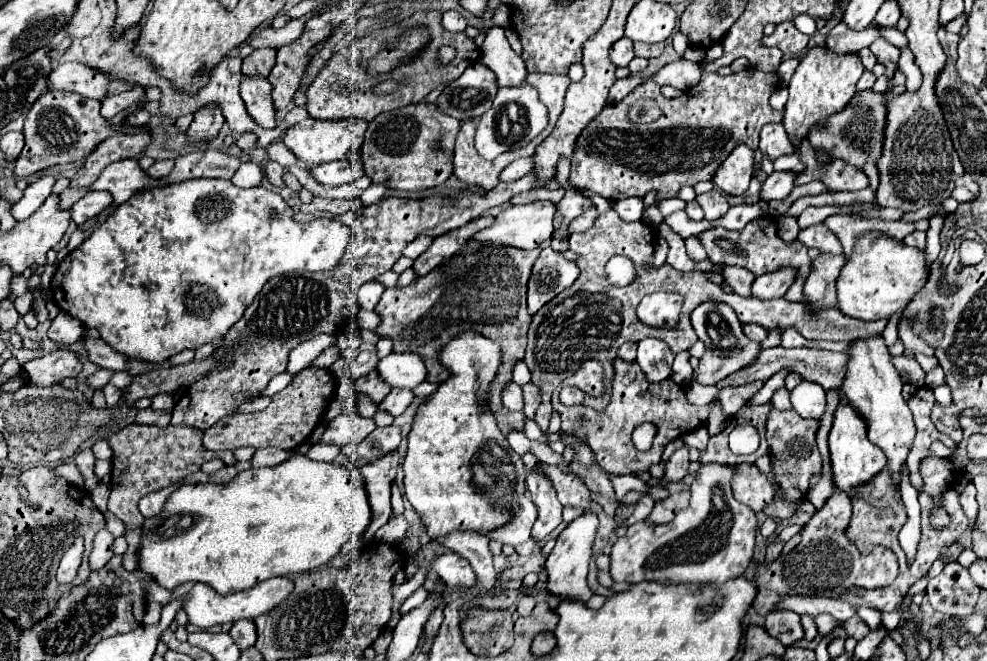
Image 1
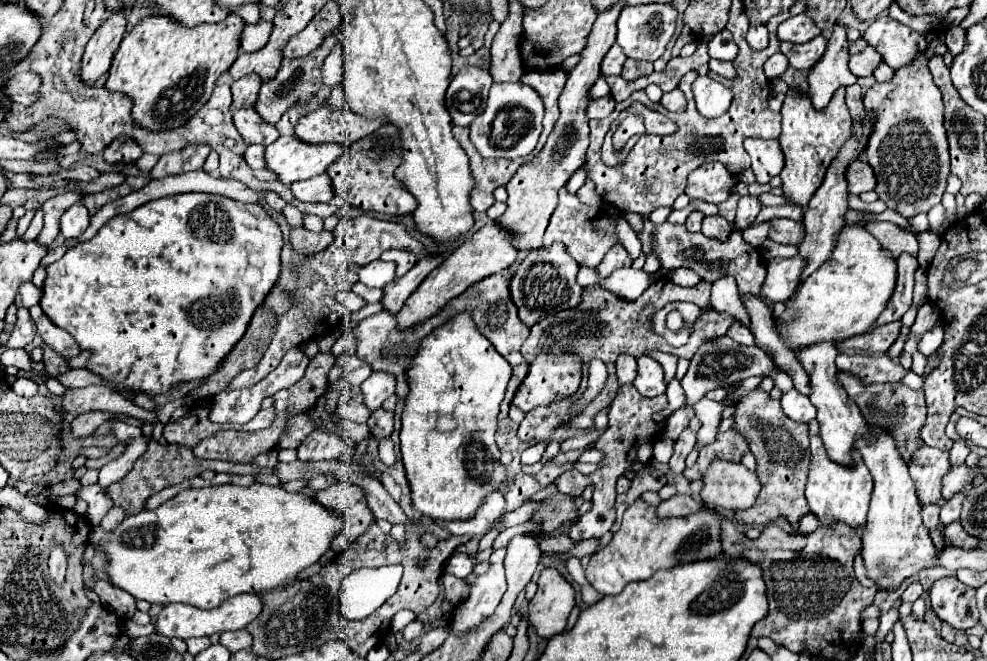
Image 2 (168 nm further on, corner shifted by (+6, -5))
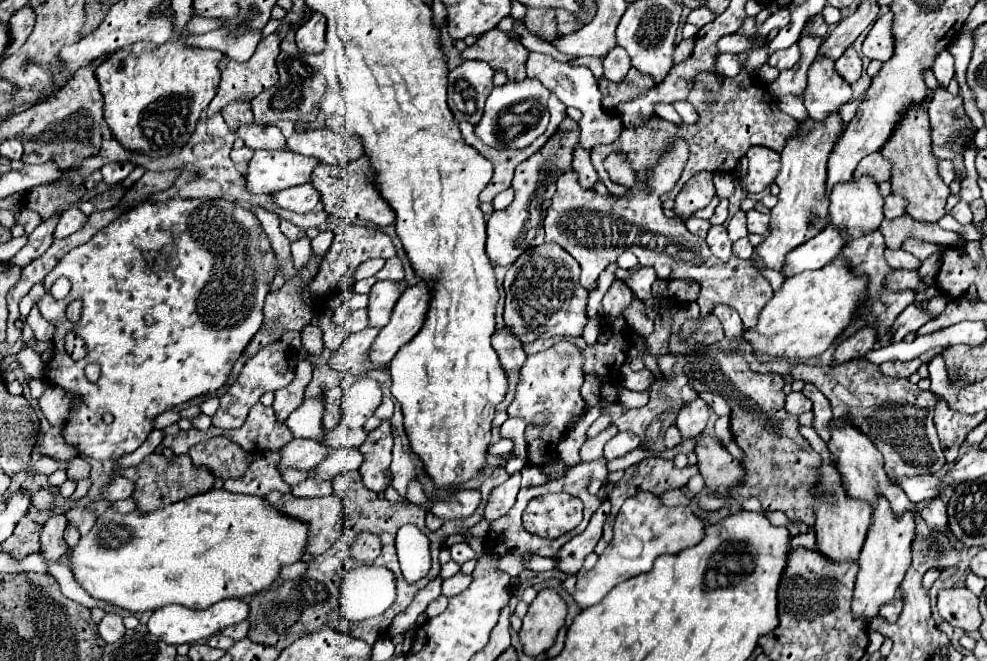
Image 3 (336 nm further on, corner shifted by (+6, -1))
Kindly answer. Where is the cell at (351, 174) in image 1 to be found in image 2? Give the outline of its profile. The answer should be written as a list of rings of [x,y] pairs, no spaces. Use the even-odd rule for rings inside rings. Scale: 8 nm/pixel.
[[[320,174],[316,178],[308,178],[304,182],[296,182],[290,186],[292,194],[300,202],[328,202],[332,194],[332,182],[328,182],[326,174]]]

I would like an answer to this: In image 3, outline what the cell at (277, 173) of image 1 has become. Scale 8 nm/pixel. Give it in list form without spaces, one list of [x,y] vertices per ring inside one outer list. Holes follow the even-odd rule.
[[[280,220],[280,230],[286,234],[286,238],[290,242],[296,240],[296,238],[300,238],[300,236],[304,236],[304,232],[298,226],[294,226],[290,220]]]

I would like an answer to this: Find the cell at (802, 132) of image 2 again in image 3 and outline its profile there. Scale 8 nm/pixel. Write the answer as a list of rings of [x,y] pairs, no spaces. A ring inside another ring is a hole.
[[[836,112],[830,114],[824,122],[812,122],[810,118],[798,122],[796,134],[788,138],[788,146],[784,146],[782,150],[782,168],[776,178],[776,184],[780,186],[778,204],[770,212],[772,234],[760,246],[756,246],[756,252],[766,266],[780,270],[784,266],[784,256],[788,250],[804,244],[828,226],[828,198],[824,196],[826,160],[840,132],[842,116]]]

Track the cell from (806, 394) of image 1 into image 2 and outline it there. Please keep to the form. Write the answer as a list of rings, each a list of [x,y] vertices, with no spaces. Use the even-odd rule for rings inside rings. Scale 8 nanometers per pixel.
[[[790,390],[782,396],[782,408],[784,408],[784,414],[790,418],[790,420],[796,420],[796,422],[808,422],[812,418],[816,418],[816,406],[812,406],[810,398],[800,394],[798,390]]]

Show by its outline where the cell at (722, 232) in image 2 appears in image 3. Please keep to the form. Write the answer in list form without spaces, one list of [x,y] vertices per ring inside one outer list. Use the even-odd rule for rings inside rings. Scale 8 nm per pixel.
[[[710,226],[708,230],[708,236],[706,236],[706,242],[712,250],[712,254],[716,258],[720,258],[722,262],[726,262],[732,254],[732,240],[728,238],[728,232],[724,226]]]

